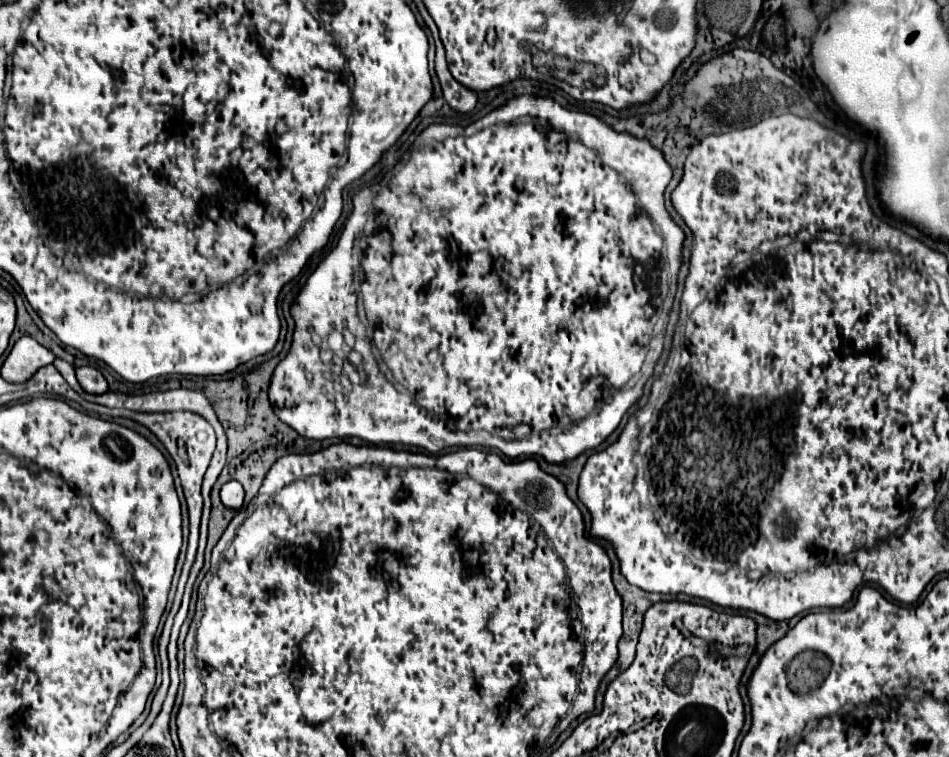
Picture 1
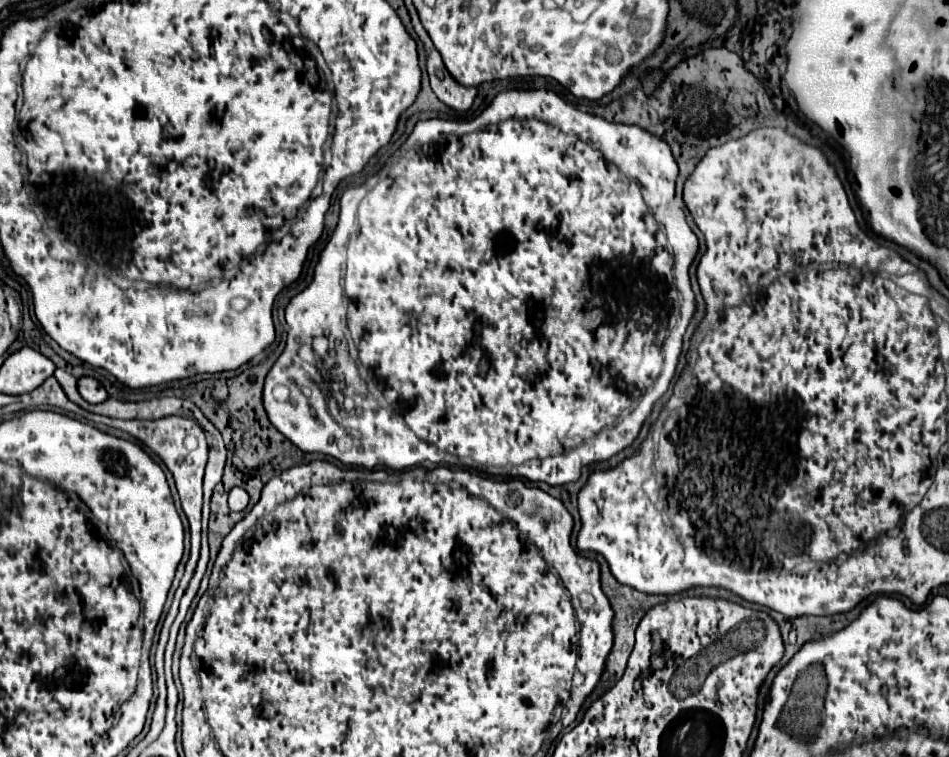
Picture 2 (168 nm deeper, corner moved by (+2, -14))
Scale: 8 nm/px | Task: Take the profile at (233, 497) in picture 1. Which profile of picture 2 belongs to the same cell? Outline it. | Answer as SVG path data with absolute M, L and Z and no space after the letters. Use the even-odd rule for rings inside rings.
M237 486L237 488L233 488L233 490L229 492L229 508L231 508L233 512L245 510L247 502L249 502L249 494L247 494L243 488Z

